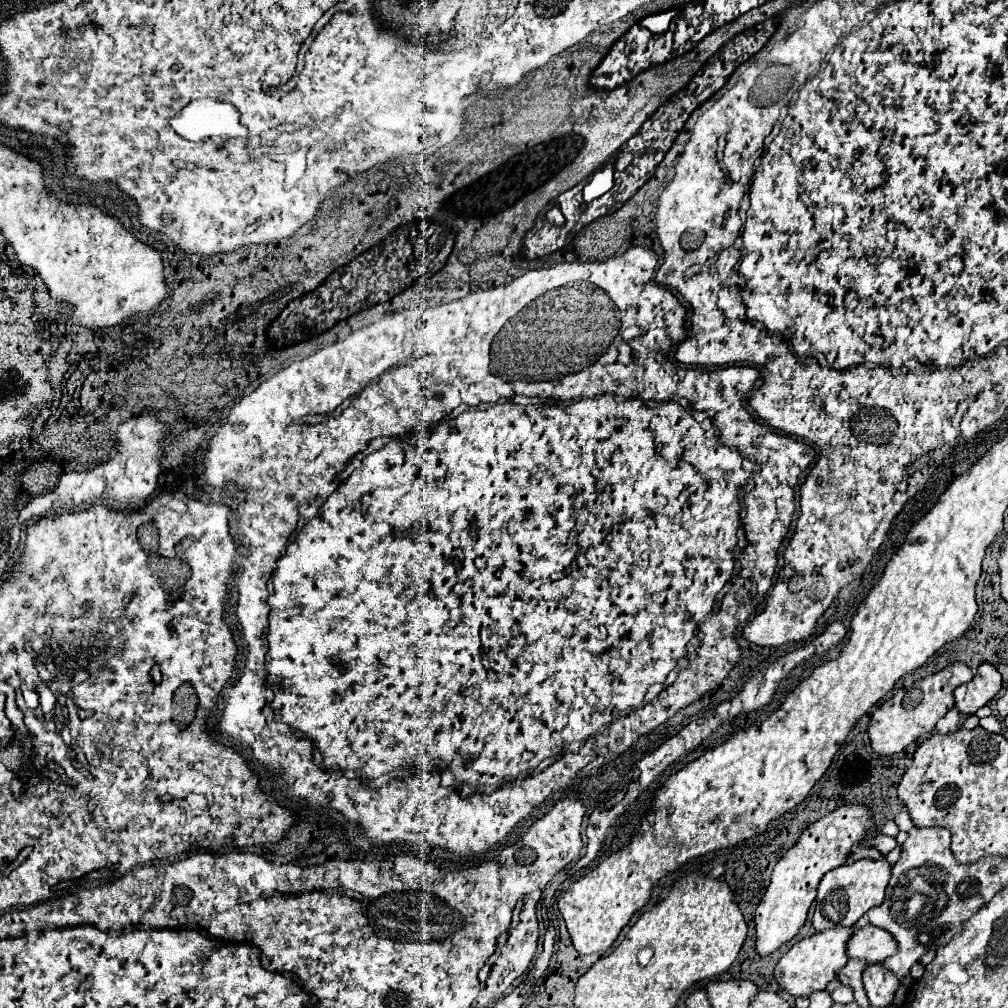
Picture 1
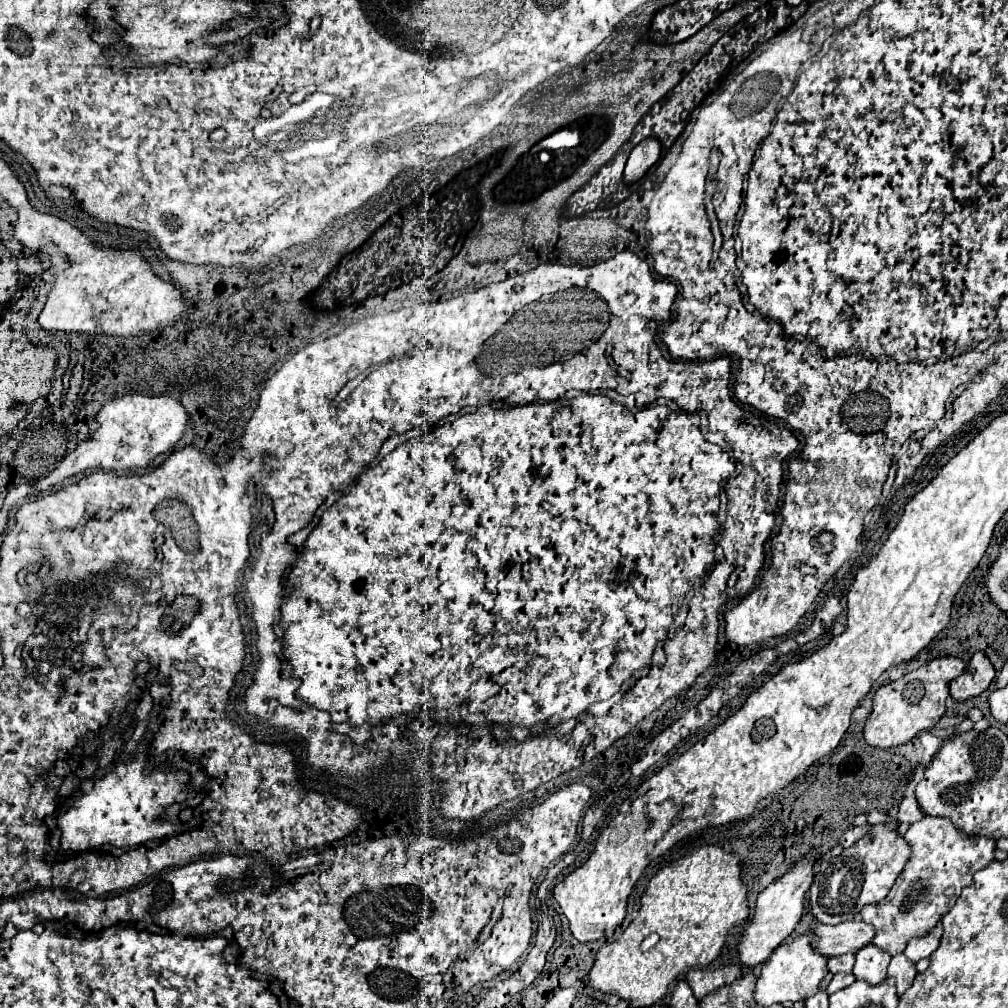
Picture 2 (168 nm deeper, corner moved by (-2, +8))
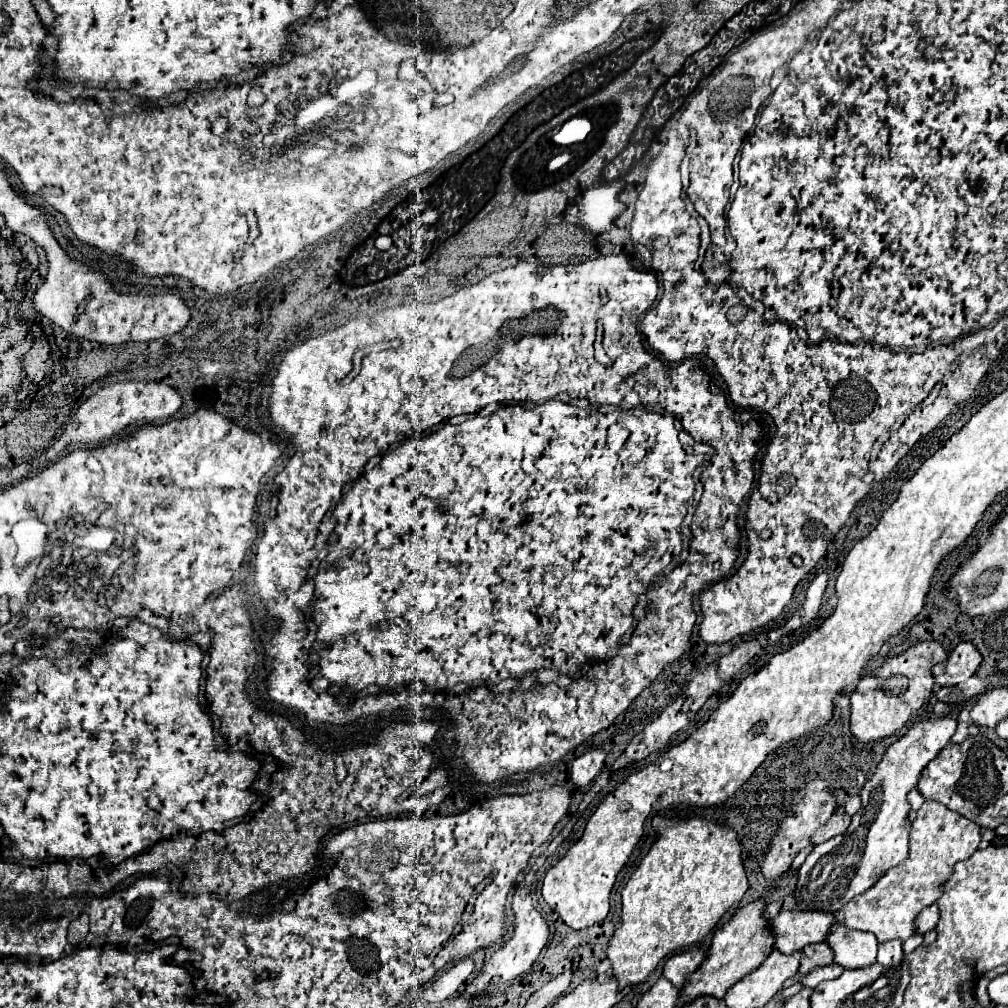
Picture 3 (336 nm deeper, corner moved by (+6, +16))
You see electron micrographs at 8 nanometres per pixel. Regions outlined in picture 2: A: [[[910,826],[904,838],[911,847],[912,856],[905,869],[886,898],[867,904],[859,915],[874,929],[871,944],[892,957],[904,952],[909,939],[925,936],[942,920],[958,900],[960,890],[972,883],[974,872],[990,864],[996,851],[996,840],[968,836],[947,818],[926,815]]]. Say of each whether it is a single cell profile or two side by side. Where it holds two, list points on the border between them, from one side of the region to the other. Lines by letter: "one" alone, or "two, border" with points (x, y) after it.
A: one

